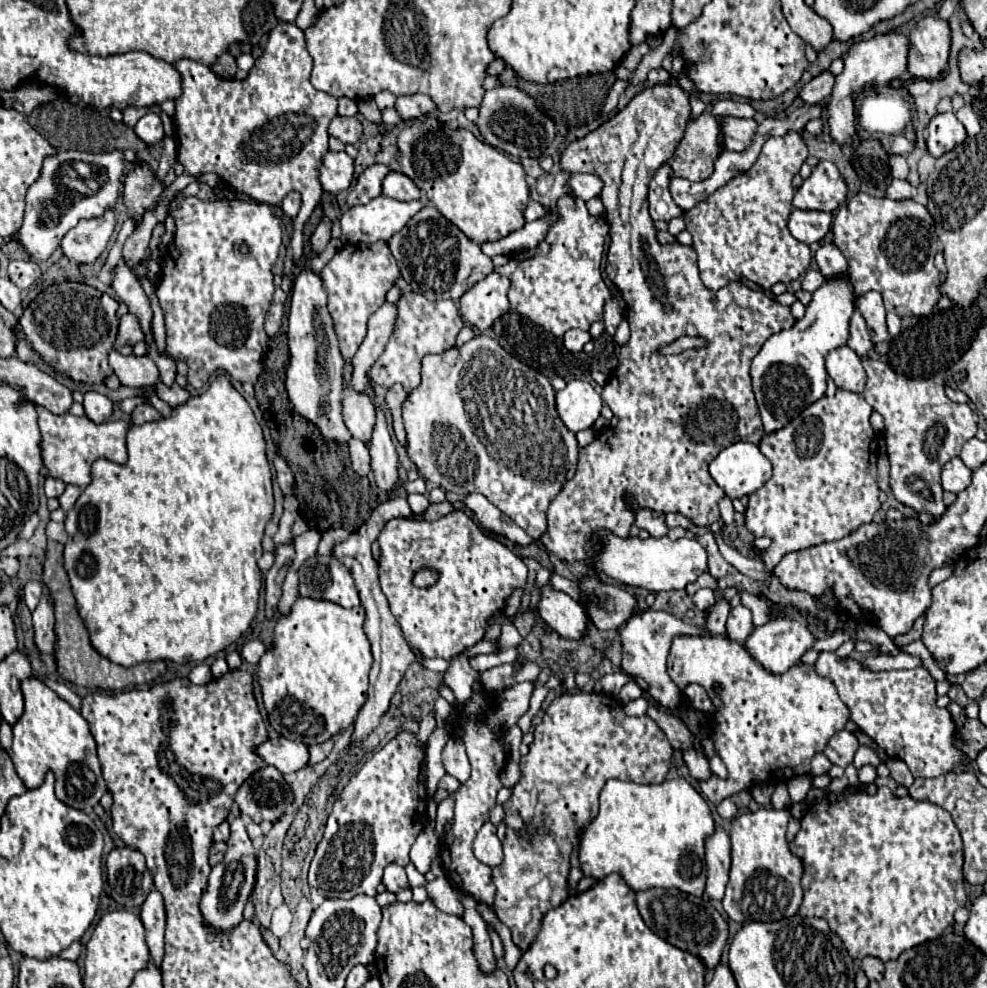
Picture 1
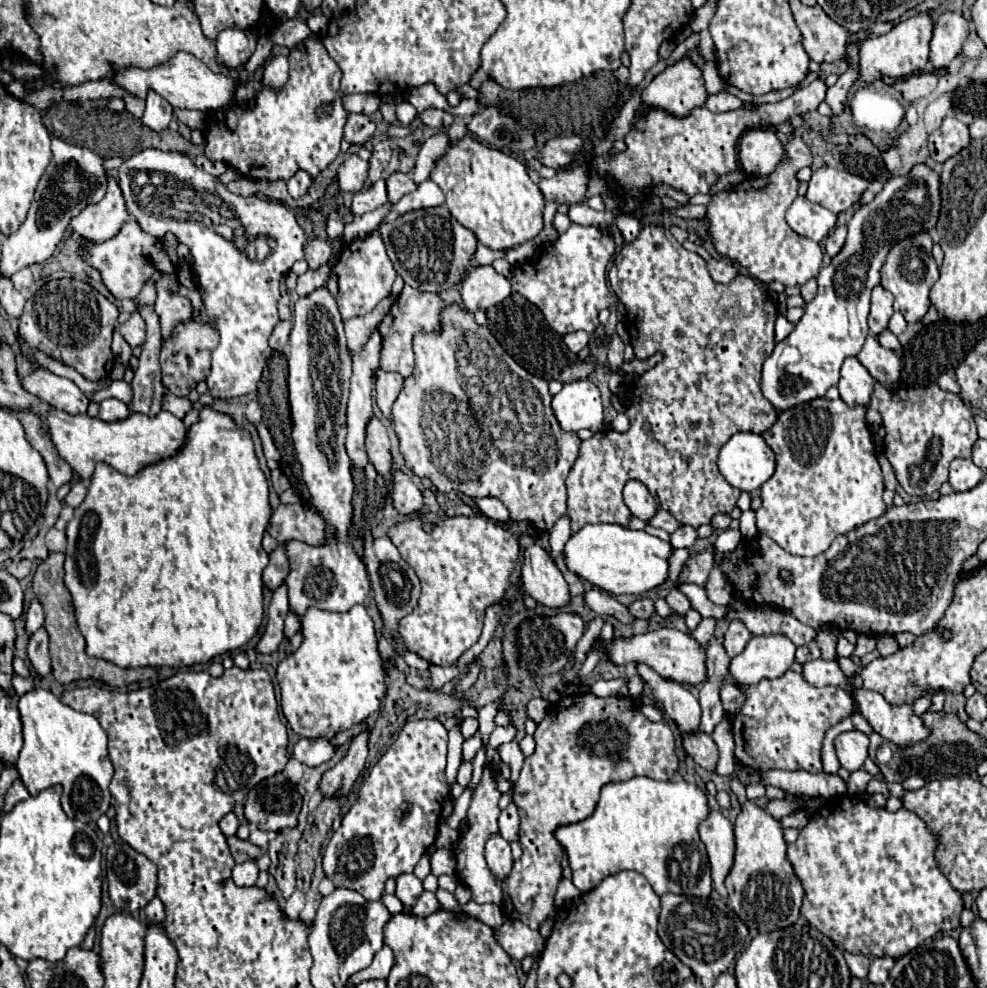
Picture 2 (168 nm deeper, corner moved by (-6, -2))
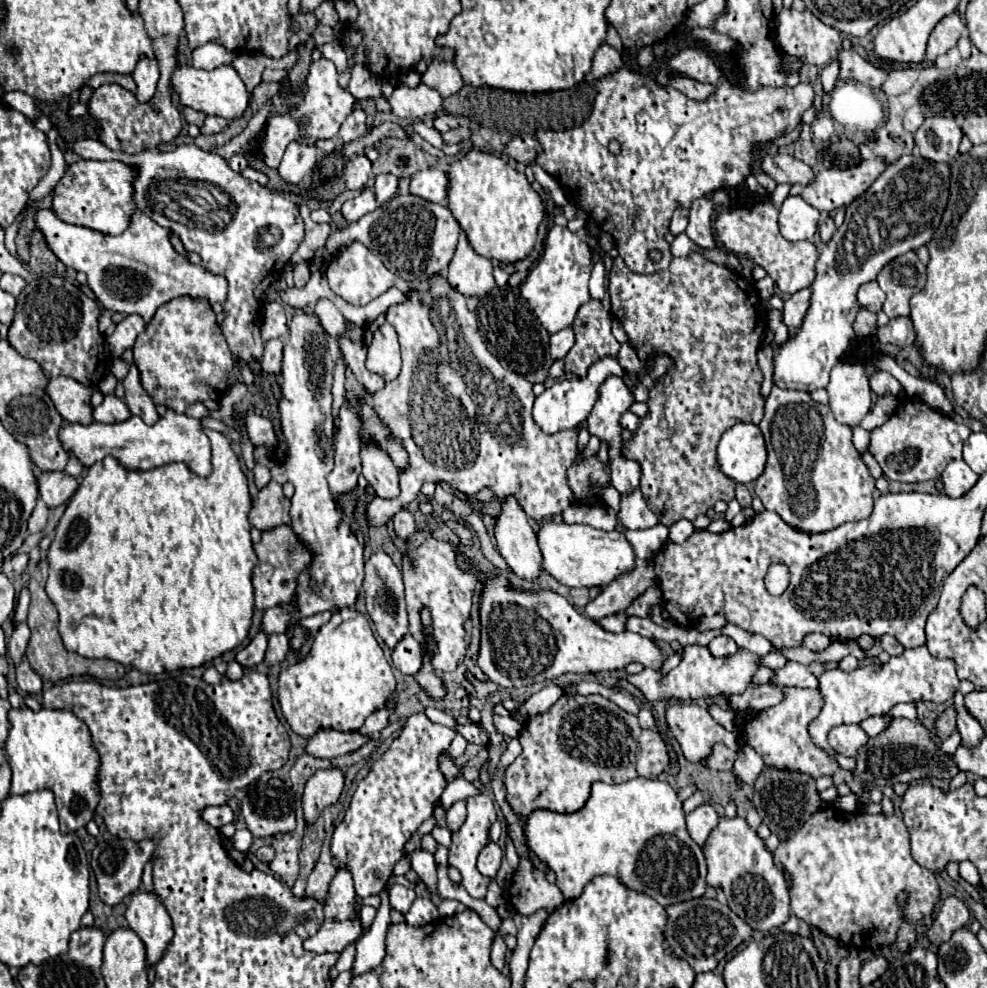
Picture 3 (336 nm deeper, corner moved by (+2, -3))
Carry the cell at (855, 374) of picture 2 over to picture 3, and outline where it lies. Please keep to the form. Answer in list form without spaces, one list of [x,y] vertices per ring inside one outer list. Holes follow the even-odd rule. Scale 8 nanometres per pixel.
[[[840,361],[832,373],[826,387],[830,395],[830,407],[836,421],[854,427],[870,411],[870,385],[864,375],[864,367],[854,361]]]

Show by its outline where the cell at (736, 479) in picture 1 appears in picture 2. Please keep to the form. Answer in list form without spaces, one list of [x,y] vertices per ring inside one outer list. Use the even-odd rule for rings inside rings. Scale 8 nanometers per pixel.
[[[752,432],[734,434],[720,450],[718,470],[740,492],[754,492],[774,474],[774,454],[764,438]]]

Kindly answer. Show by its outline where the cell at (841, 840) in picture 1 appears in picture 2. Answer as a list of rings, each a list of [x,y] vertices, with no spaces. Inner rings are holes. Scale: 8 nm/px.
[[[856,796],[826,802],[802,828],[798,840],[788,846],[788,860],[806,892],[802,916],[840,948],[862,956],[900,958],[938,932],[960,928],[964,900],[940,870],[936,848],[938,836],[918,814],[906,808],[888,812],[886,808],[872,808]]]

